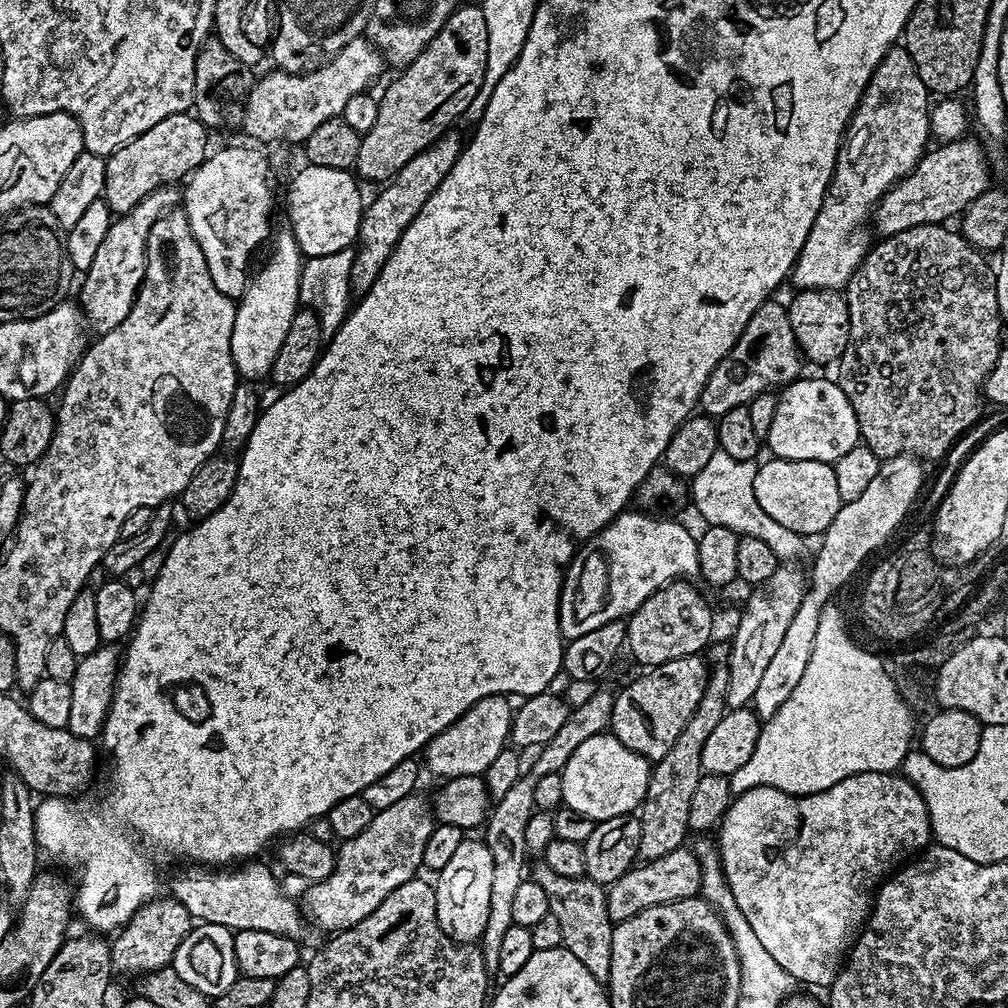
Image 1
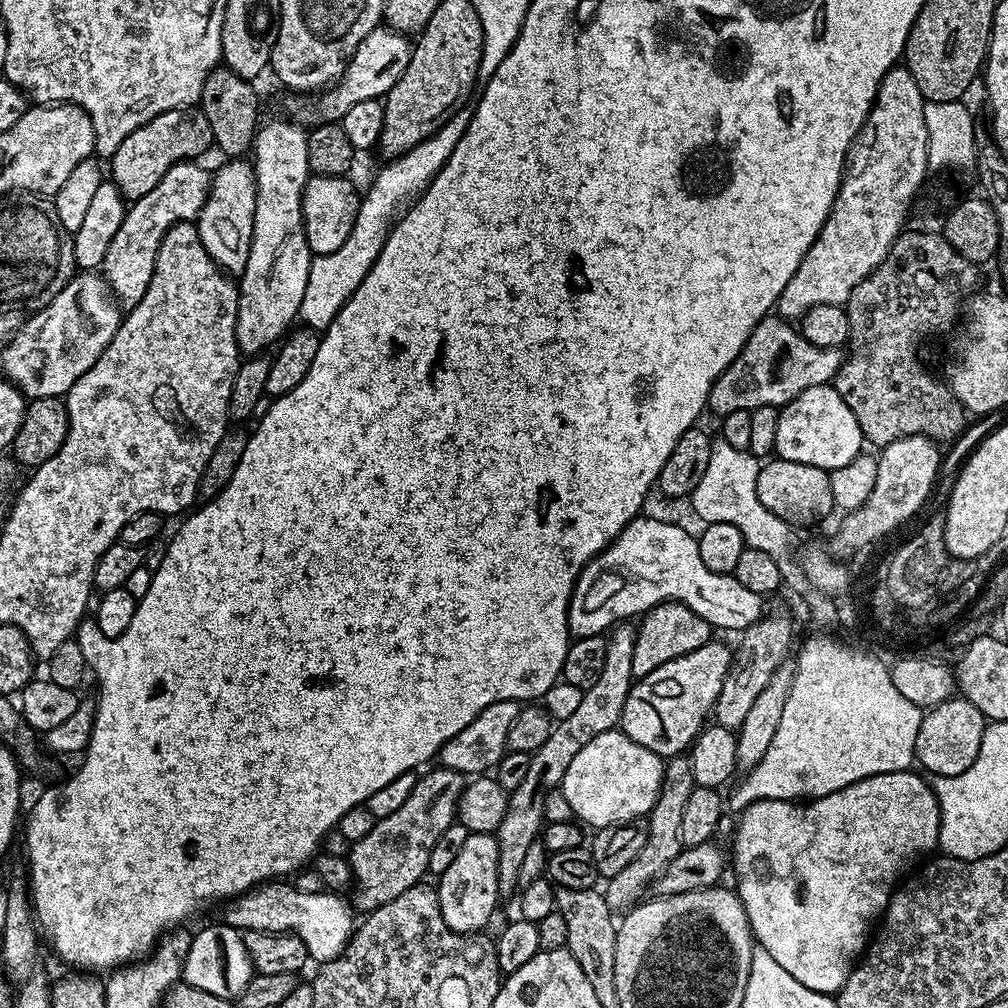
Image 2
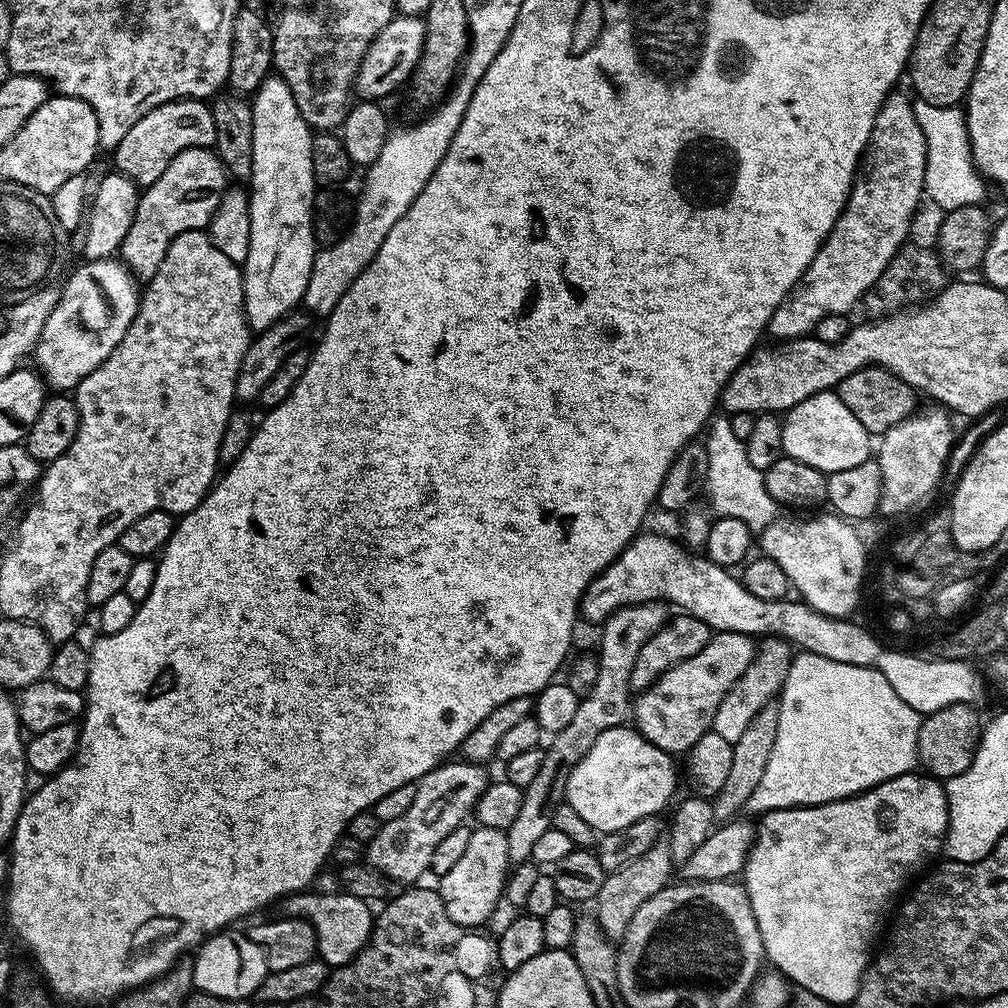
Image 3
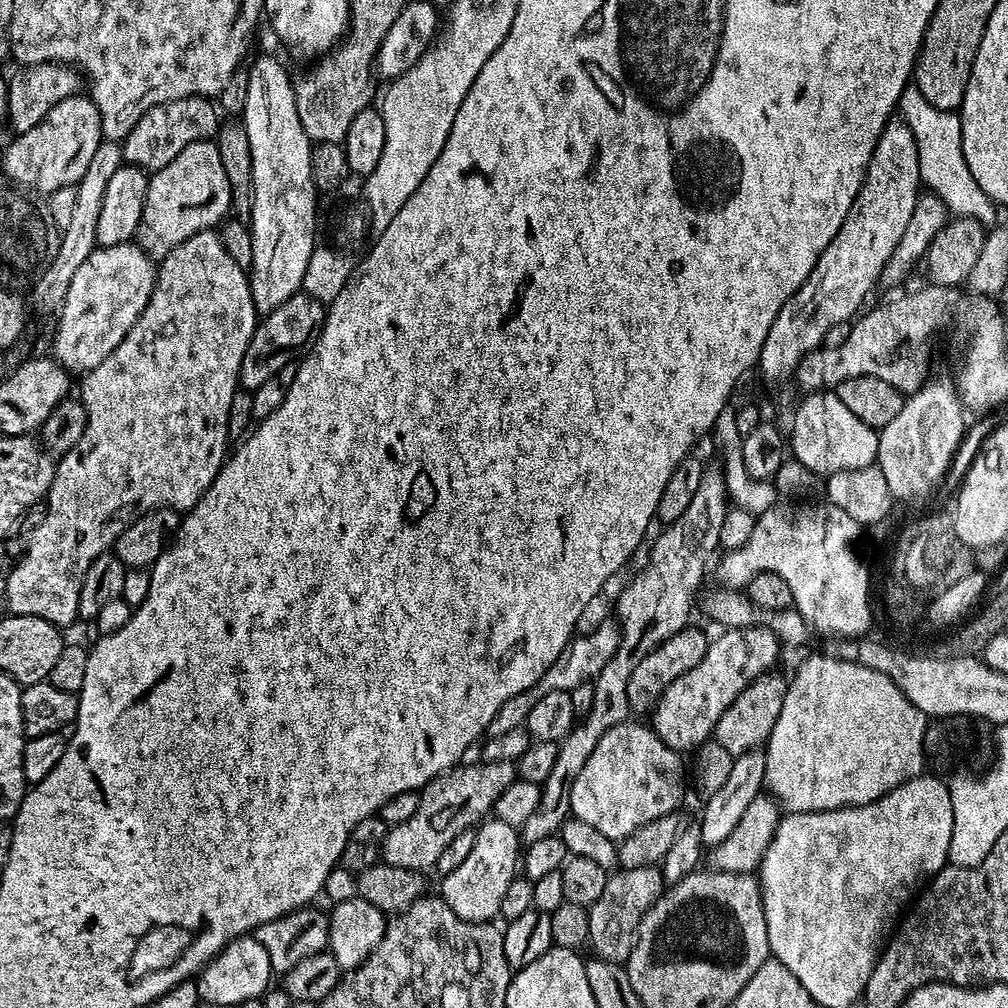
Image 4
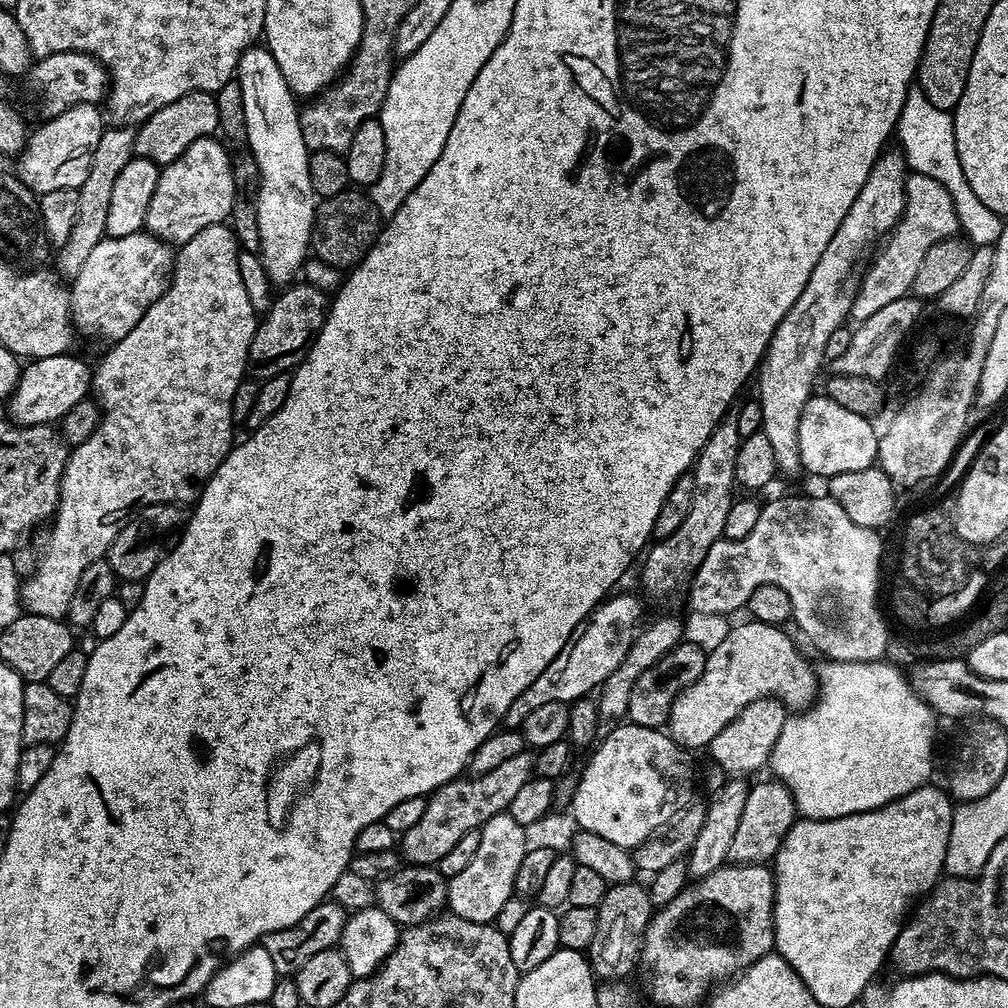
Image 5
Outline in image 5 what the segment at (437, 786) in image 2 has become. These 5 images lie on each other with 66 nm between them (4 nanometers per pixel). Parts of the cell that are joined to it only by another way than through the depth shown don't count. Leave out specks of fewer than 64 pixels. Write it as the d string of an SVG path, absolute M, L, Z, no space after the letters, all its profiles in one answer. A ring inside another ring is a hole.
M527 751L519 752L486 774L469 775L468 780L457 778L437 788L427 797L428 805L426 810L422 810L422 818L418 818L418 822L414 822L414 826L410 826L410 830L399 837L399 855L408 864L439 865L440 859L461 840L462 834L470 834L470 830L475 828L481 829L490 818L508 811L518 790L522 790L522 786L533 779L534 760L528 755Z

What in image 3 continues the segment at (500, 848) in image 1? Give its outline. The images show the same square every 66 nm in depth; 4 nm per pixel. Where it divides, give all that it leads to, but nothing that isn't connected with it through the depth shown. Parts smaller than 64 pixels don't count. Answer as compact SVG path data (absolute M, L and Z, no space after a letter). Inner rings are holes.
M664 602L647 604L627 604L617 612L611 612L602 622L604 628L600 632L600 652L598 651L598 679L594 682L594 690L582 697L578 710L574 710L574 719L560 732L551 737L552 745L544 748L542 770L534 777L534 782L524 789L522 810L518 810L518 818L510 822L506 829L508 837L508 858L513 865L521 864L529 859L535 844L542 839L542 834L552 827L554 810L565 799L564 791L568 785L574 766L594 746L598 734L606 734L606 730L619 728L629 719L634 708L634 700L630 695L630 670L634 670L634 662L638 662L638 653L642 646L650 642L650 638L658 629L664 627L670 619L670 608Z

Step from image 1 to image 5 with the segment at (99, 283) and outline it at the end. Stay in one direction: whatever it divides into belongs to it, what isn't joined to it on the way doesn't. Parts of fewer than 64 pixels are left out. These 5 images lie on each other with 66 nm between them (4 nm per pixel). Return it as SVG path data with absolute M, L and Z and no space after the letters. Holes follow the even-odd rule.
M212 136L198 138L198 142L190 142L174 162L160 168L144 228L169 246L185 244L198 230L206 230L211 224L223 224L232 215L232 203L238 199L232 173L233 157L228 156L225 145L217 140Z

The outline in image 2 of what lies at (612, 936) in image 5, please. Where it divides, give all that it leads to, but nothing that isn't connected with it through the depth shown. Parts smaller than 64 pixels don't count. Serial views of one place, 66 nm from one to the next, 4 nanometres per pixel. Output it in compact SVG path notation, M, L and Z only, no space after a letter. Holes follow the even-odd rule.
M684 754L671 757L664 766L664 781L660 787L658 798L646 817L648 833L642 850L638 850L634 862L630 862L630 866L626 866L626 870L618 870L618 874L607 877L605 884L608 885L603 885L602 891L606 898L606 906L613 910L627 910L641 903L642 897L645 895L645 893L643 894L644 890L646 892L652 881L663 874L666 866L670 866L670 862L674 862L674 858L678 858L682 847L680 843L682 813L686 810L686 802L690 798L693 787L689 757Z

